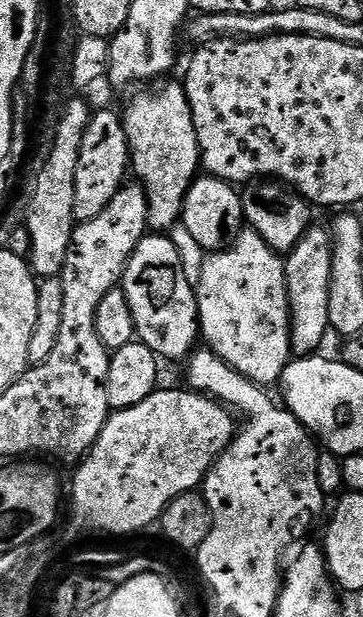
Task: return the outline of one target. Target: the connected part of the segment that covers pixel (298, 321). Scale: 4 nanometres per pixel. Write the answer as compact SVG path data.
M320 223L314 224L309 230L303 235L303 239L298 243L298 245L293 248L290 253L284 258L285 262L285 282L287 283L287 295L289 296L289 312L291 314L291 332L293 334L293 344L291 346L292 352L296 354L297 357L308 357L310 355L316 354L317 349L325 341L325 336L330 336L331 330L329 328L329 312L331 311L331 263L333 262L333 234L328 228L325 229Z

